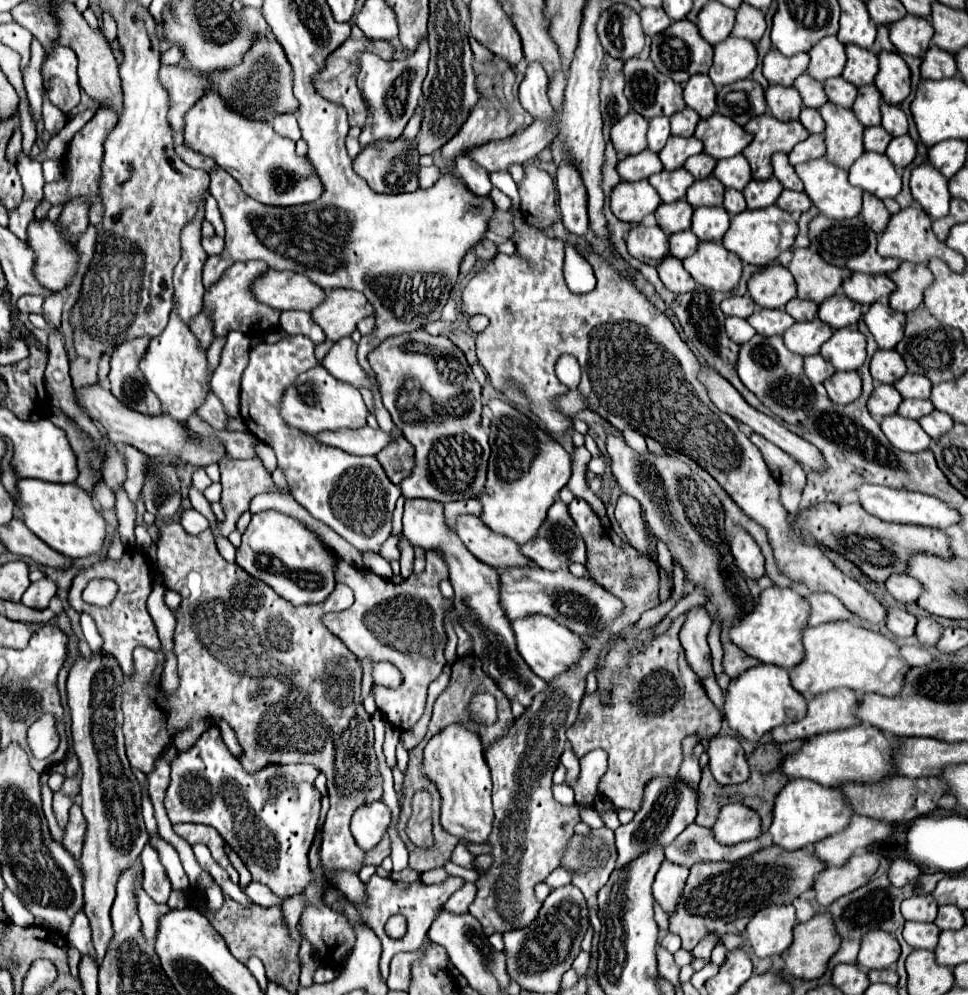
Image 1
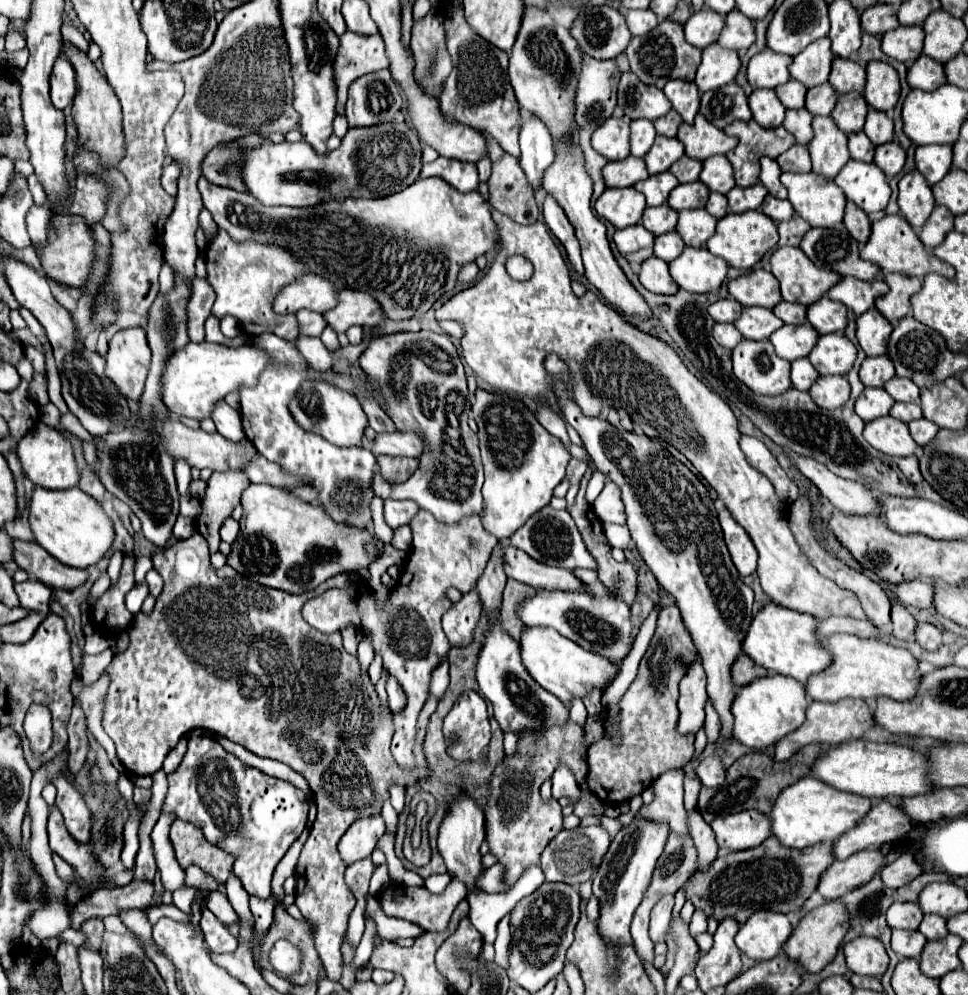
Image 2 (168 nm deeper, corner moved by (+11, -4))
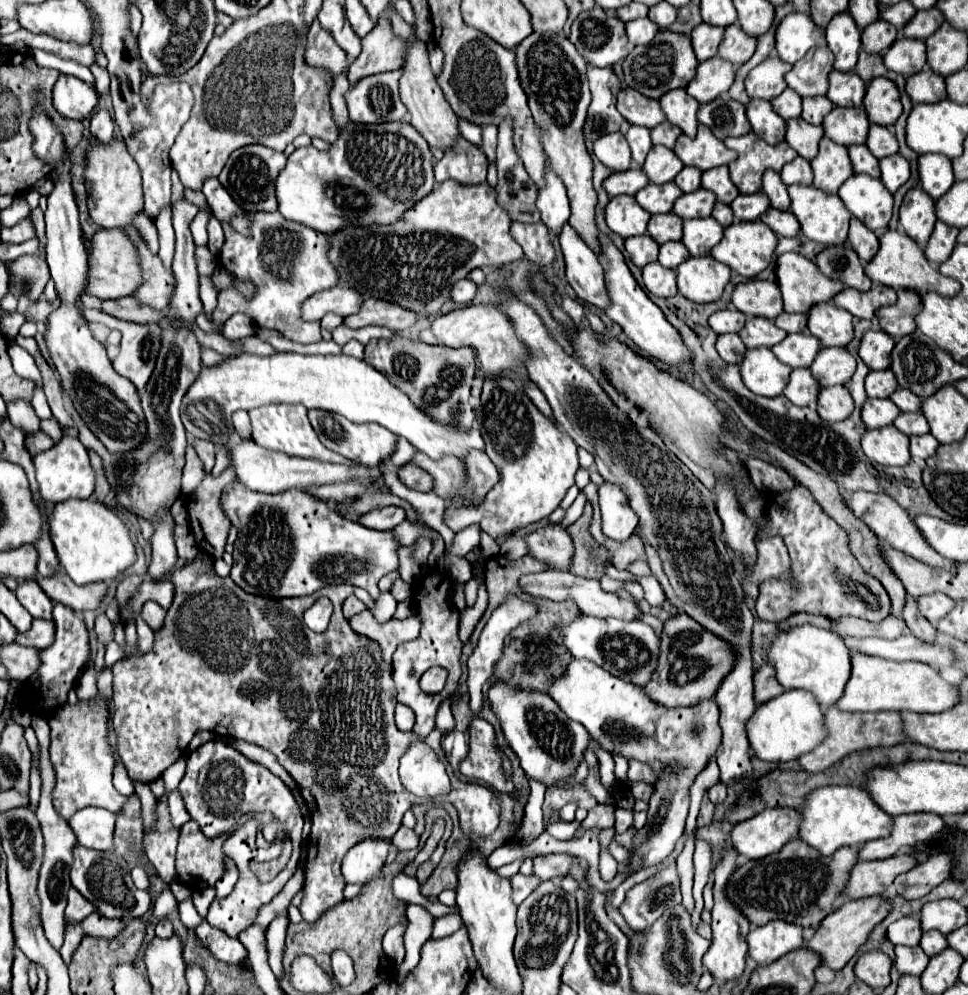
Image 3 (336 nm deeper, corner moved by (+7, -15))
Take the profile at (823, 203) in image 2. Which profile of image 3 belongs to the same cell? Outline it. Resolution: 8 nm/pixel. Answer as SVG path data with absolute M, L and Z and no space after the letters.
M790 185L788 187L788 195L792 199L790 211L796 215L796 219L800 221L800 231L822 245L842 245L848 237L848 221L850 221L850 211L844 207L842 199L838 195L826 193L822 189L816 189L814 185L806 187L806 185Z

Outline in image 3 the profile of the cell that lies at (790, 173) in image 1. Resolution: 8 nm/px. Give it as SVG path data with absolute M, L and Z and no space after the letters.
M768 169L764 173L764 185L762 185L764 193L770 197L770 205L774 209L788 209L790 207L790 197L786 191L786 185L782 183L780 175L772 169Z

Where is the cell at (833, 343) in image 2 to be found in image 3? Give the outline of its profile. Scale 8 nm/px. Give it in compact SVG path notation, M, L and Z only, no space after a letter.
M826 347L818 351L814 363L810 365L810 371L820 387L844 385L856 371L856 359L846 349Z

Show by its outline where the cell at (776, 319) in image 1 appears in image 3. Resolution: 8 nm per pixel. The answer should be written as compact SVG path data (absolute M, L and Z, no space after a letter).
M748 317L744 329L738 333L748 349L756 347L774 347L786 337L786 331L778 329L772 319L766 317Z

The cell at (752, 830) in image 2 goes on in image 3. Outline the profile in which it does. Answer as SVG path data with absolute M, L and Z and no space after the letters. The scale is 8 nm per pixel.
M766 809L756 817L734 825L730 833L732 847L748 857L762 859L774 851L780 851L798 833L800 815L794 809Z

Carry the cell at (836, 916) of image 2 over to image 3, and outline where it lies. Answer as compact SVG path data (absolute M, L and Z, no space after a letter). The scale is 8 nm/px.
M866 897L858 901L846 901L842 907L826 915L816 929L814 937L808 941L808 949L818 953L822 957L822 965L830 967L832 971L840 971L860 949L860 945L866 941L874 925L878 925L890 911L890 903L884 897Z

